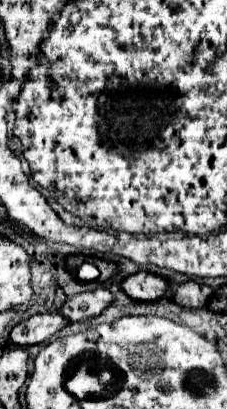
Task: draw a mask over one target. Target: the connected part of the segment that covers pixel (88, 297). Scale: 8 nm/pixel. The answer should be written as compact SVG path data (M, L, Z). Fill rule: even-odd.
M100 287L96 291L80 293L76 297L66 299L60 313L70 321L86 321L90 317L100 315L106 307L110 307L110 301L114 301L114 293L106 287Z

